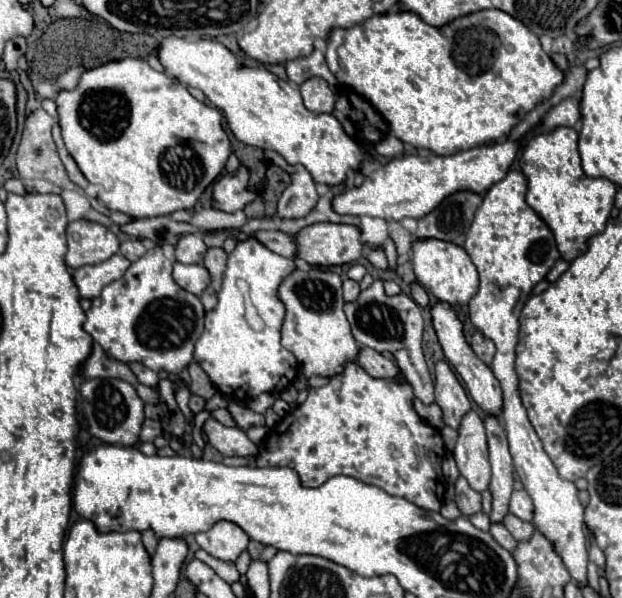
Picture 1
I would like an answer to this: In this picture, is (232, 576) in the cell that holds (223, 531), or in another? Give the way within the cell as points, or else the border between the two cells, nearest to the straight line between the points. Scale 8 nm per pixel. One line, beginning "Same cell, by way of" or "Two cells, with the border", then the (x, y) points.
Two cells, with the border (200, 548), (204, 549), (207, 553), (209, 553), (209, 555), (215, 557), (215, 559), (220, 559), (221, 561), (226, 561), (235, 564)

